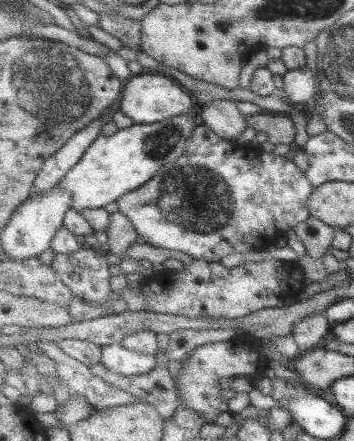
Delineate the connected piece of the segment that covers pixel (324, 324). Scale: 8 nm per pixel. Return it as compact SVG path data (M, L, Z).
M317 313L294 326L293 334L304 353L323 346L326 336L332 332L330 323L326 313Z

